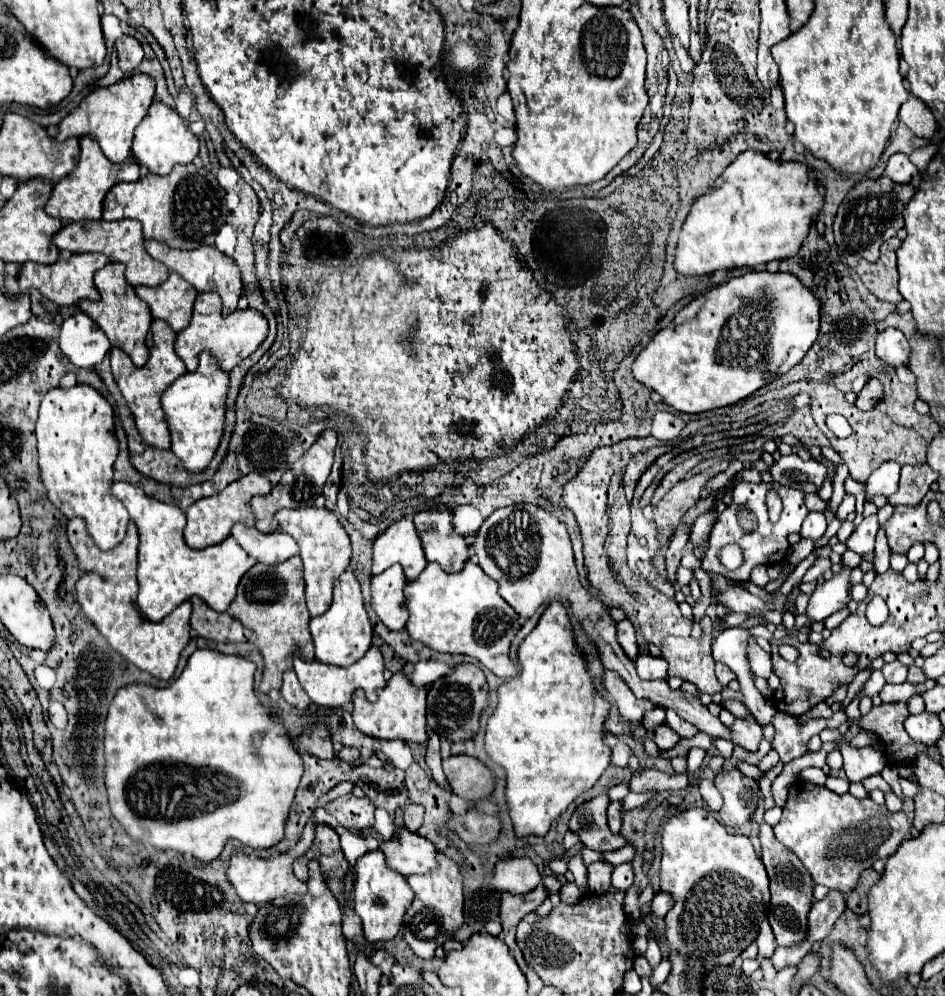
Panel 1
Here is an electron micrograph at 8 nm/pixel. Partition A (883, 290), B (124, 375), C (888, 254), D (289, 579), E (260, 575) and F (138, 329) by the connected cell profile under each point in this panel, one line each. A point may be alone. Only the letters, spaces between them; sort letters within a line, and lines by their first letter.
A C
B
D E
F

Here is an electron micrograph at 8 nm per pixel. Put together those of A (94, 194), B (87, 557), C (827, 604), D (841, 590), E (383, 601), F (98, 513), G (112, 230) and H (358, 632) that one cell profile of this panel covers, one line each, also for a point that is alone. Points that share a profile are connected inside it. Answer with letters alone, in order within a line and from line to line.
A
B
C D
E
F
G
H

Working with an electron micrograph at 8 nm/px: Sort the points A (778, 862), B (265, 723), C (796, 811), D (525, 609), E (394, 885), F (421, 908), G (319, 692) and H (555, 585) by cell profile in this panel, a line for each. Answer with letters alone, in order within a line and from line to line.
A
B
C
D H
E
F
G

